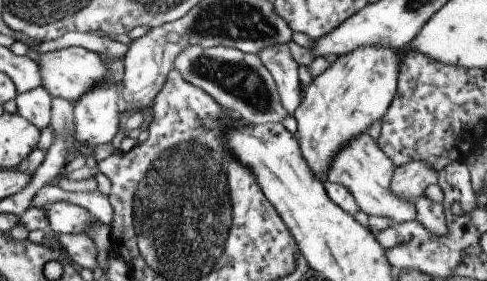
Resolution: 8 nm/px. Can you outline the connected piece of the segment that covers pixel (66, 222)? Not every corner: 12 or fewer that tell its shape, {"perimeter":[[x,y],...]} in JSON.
{"perimeter":[[68,202],[43,207],[58,234],[87,234],[93,217]]}

